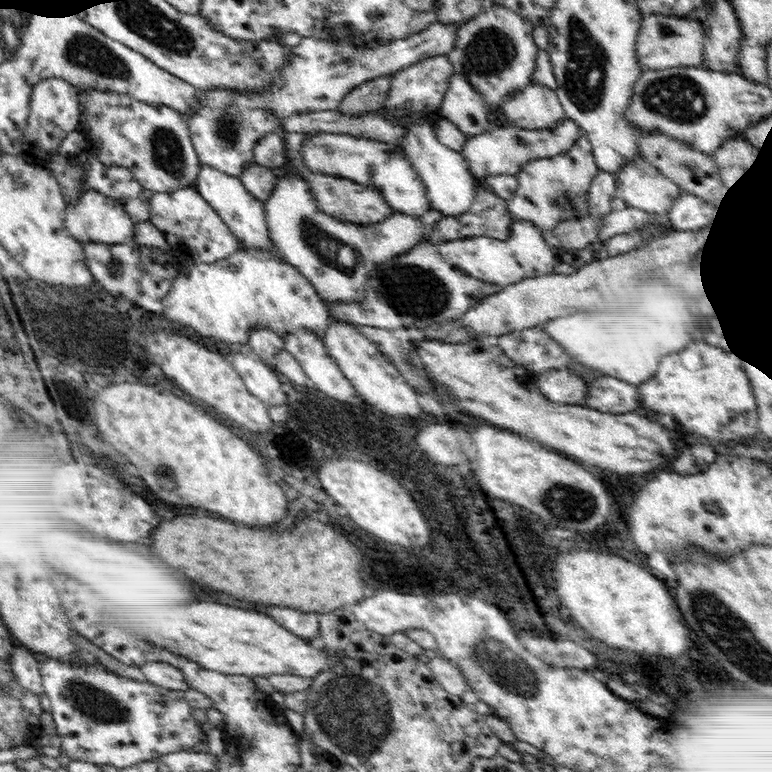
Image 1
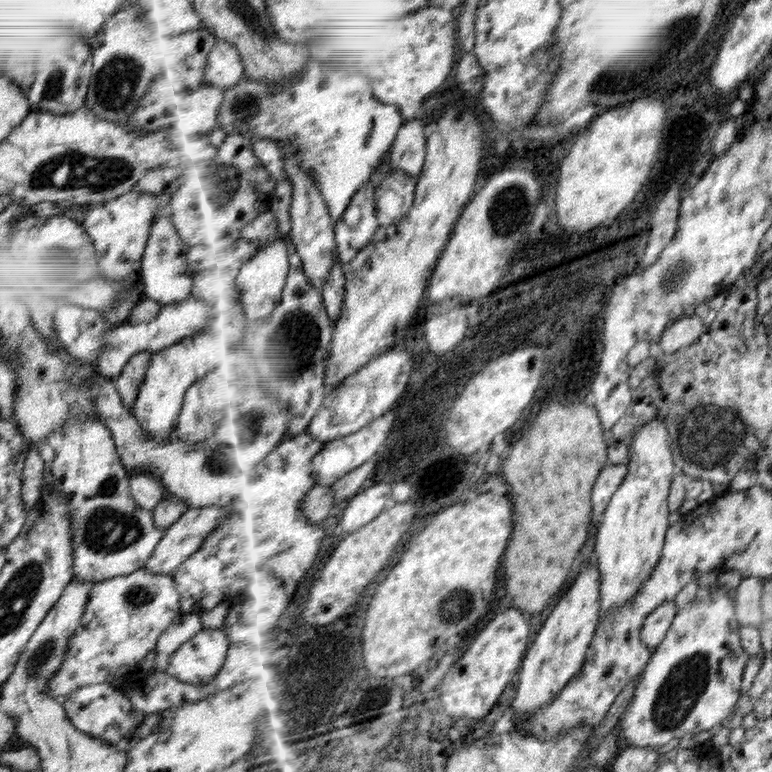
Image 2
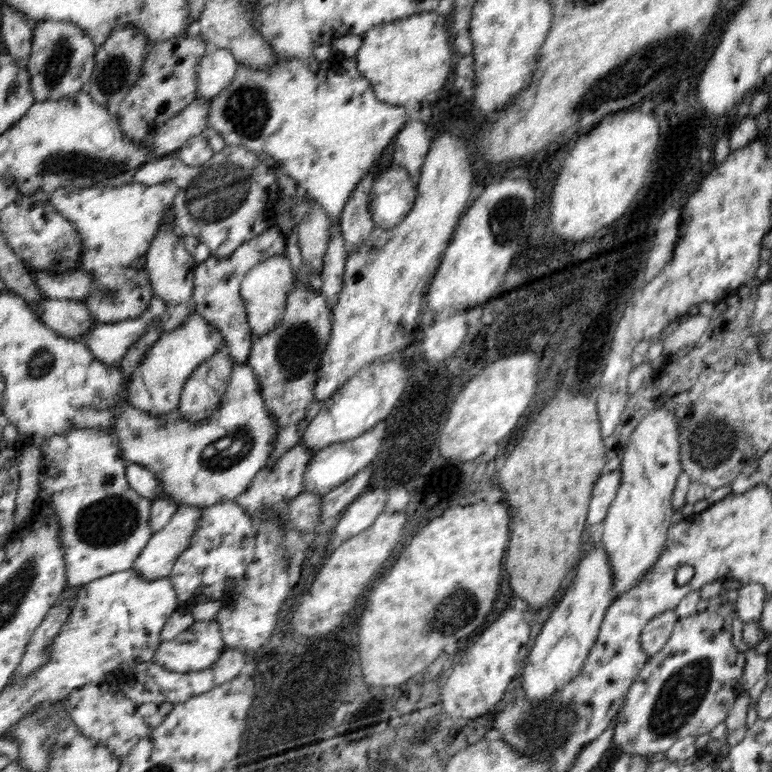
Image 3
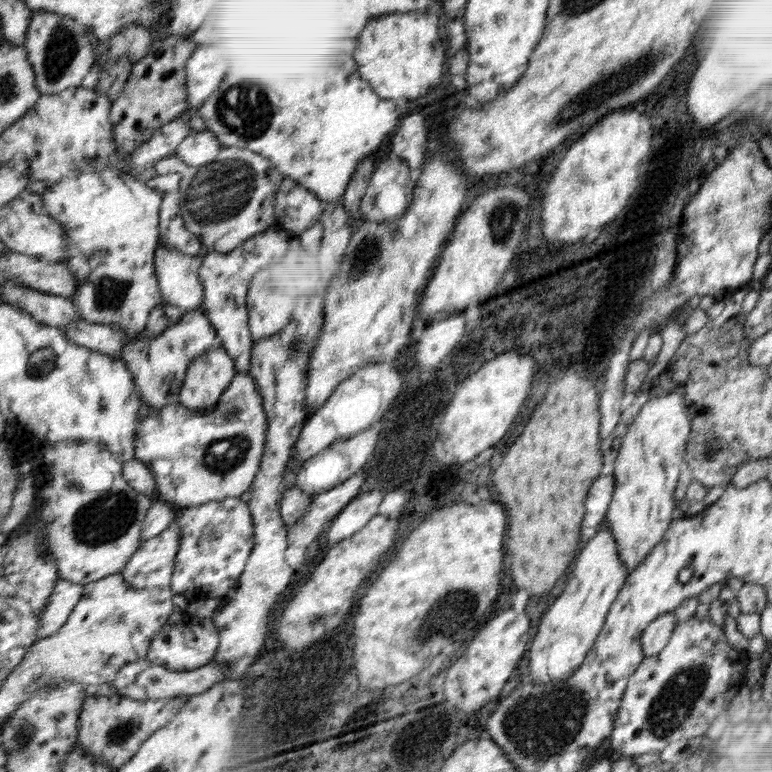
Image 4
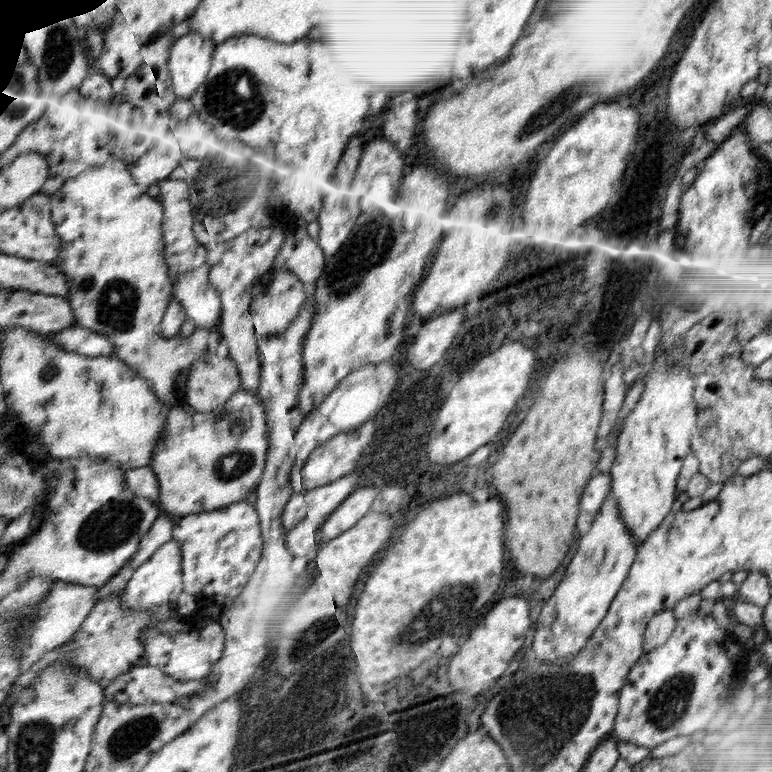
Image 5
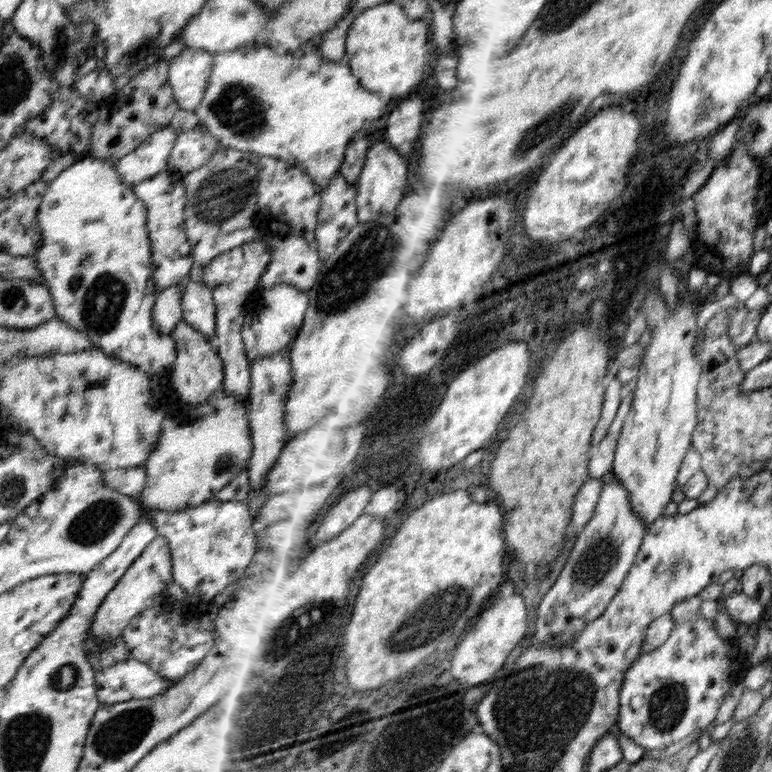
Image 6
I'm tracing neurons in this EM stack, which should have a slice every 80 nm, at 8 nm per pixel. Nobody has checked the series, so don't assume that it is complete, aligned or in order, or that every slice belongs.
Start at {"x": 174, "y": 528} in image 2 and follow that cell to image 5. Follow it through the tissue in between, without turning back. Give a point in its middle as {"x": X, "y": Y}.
{"x": 159, "y": 583}

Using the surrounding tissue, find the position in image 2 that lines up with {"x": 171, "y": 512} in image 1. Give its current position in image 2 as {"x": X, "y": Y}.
{"x": 497, "y": 603}

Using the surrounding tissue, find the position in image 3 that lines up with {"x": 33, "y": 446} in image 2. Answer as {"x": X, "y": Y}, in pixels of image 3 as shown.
{"x": 32, "y": 440}

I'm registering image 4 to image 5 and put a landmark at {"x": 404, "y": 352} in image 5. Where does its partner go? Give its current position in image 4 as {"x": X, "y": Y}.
{"x": 402, "y": 358}

